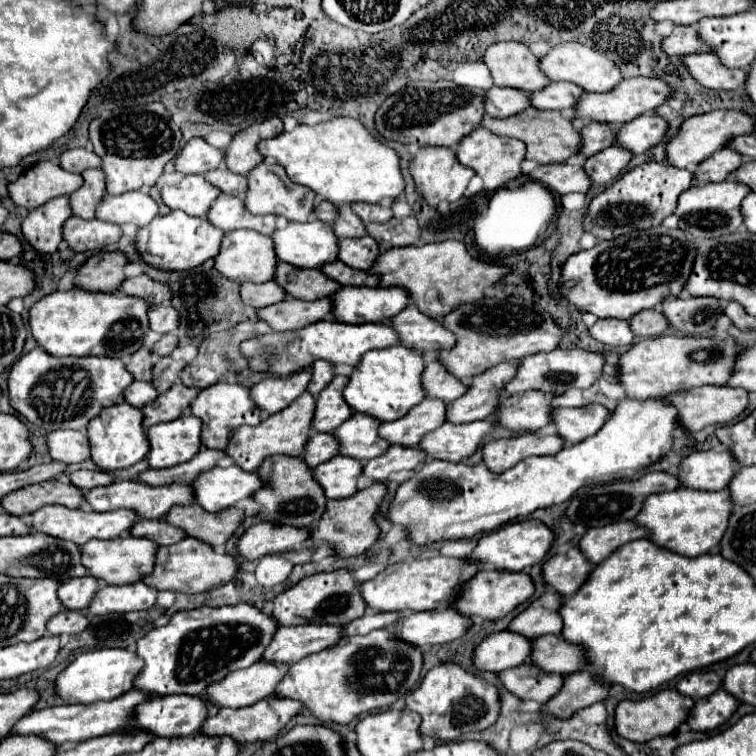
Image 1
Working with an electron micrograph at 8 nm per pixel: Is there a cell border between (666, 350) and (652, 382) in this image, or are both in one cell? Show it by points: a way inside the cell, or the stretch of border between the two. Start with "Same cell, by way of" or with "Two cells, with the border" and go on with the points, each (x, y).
Same cell, by way of (655, 364)

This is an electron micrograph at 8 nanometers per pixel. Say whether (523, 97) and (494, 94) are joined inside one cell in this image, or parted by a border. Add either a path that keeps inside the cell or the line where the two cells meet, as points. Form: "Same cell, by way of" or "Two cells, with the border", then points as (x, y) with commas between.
Same cell, by way of (509, 93)

